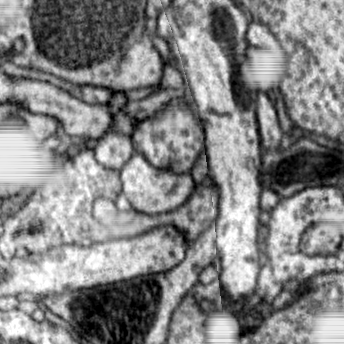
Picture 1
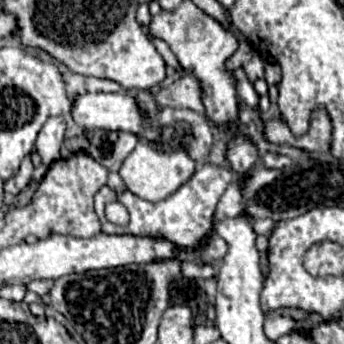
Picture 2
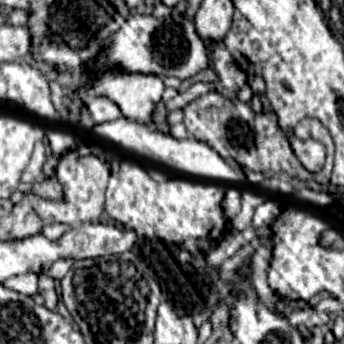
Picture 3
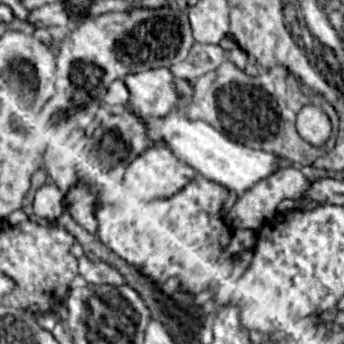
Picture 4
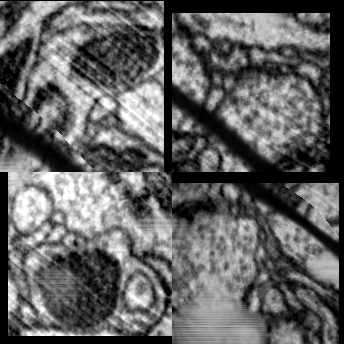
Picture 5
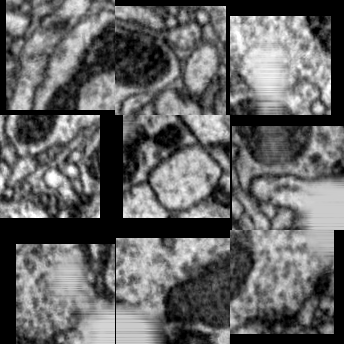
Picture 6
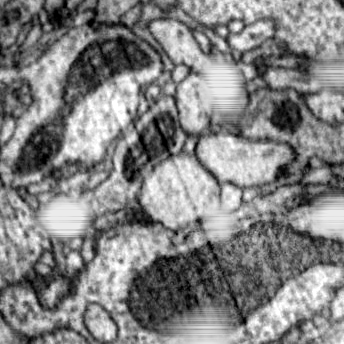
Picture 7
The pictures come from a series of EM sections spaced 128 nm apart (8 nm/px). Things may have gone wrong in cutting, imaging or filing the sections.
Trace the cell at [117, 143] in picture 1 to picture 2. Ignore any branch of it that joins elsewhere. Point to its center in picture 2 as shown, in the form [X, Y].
[111, 148]

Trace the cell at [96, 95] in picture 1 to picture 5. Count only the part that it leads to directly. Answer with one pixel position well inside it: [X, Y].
[105, 107]

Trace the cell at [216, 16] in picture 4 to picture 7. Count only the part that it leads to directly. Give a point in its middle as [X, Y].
[196, 97]

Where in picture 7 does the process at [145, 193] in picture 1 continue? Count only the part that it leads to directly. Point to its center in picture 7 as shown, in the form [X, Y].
[180, 191]

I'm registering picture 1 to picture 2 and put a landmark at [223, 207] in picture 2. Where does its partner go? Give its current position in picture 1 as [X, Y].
[220, 193]

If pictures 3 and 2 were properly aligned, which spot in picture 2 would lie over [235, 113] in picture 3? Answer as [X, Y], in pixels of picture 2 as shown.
[241, 98]

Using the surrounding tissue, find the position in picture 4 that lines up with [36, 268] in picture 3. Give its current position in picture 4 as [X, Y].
[36, 287]

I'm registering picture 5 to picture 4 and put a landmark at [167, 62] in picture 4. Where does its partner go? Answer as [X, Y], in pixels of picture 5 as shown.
[148, 70]

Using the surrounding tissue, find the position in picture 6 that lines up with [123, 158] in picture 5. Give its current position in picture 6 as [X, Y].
[159, 138]

